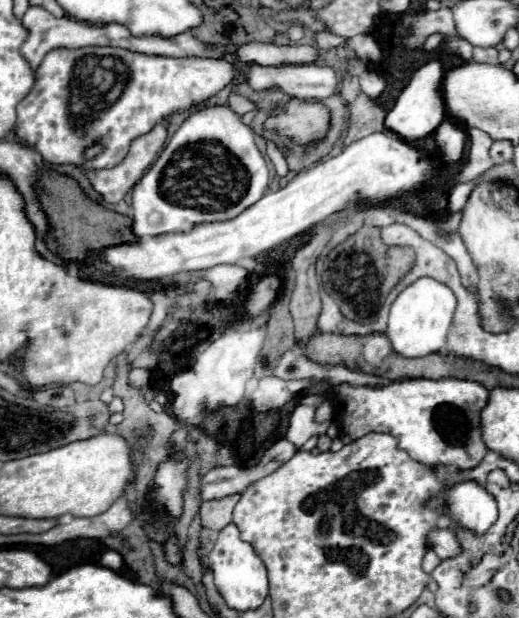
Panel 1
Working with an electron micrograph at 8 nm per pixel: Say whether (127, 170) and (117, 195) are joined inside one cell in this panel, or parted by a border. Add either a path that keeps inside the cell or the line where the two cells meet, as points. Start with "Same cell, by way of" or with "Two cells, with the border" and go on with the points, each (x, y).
Same cell, by way of (120, 179)

